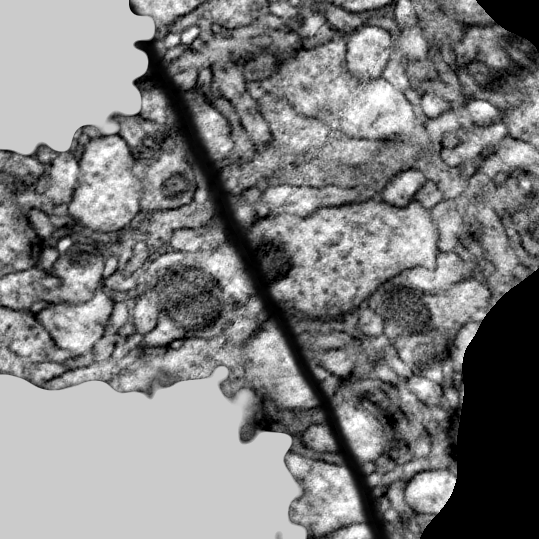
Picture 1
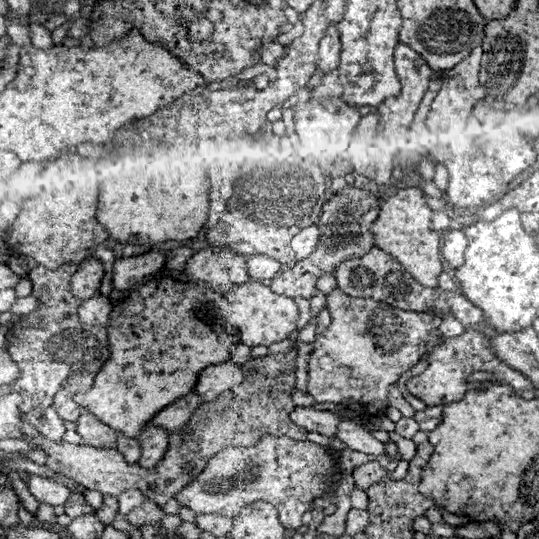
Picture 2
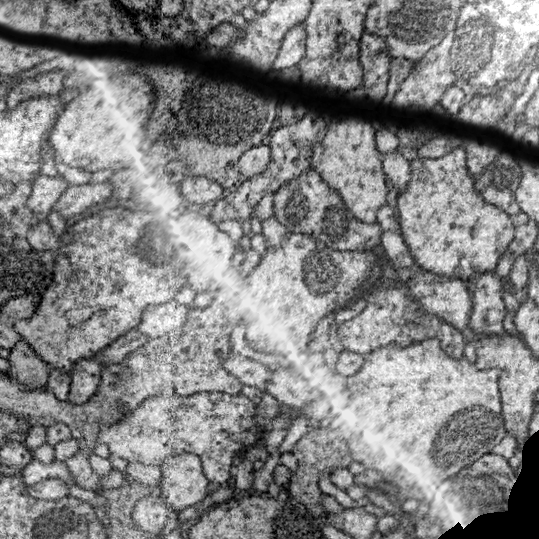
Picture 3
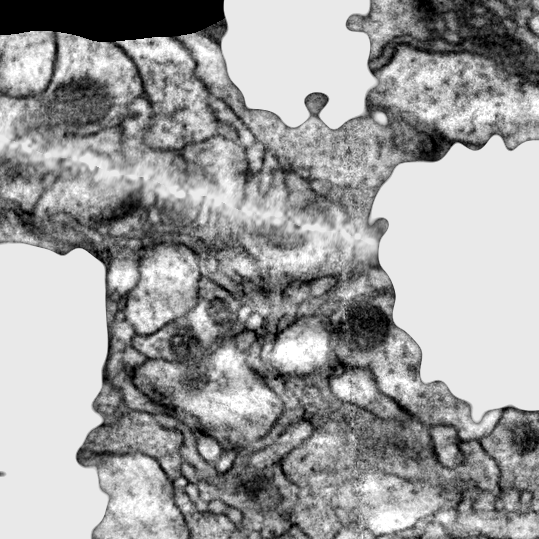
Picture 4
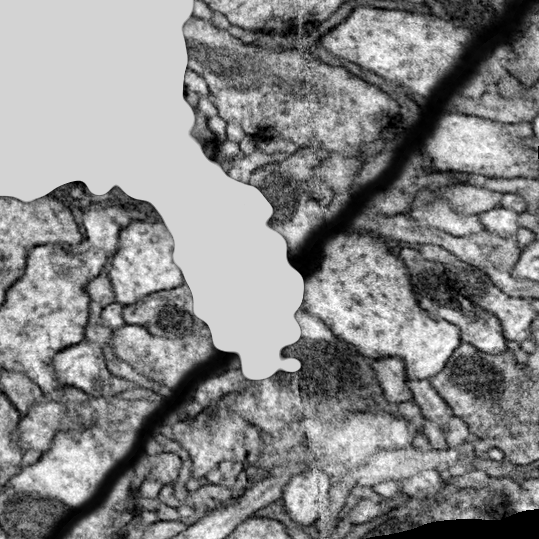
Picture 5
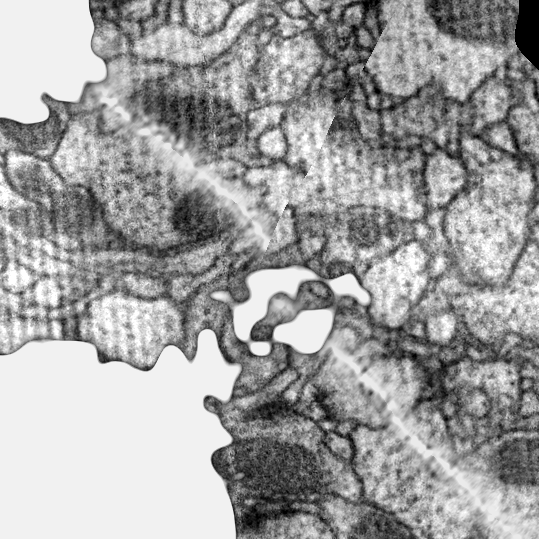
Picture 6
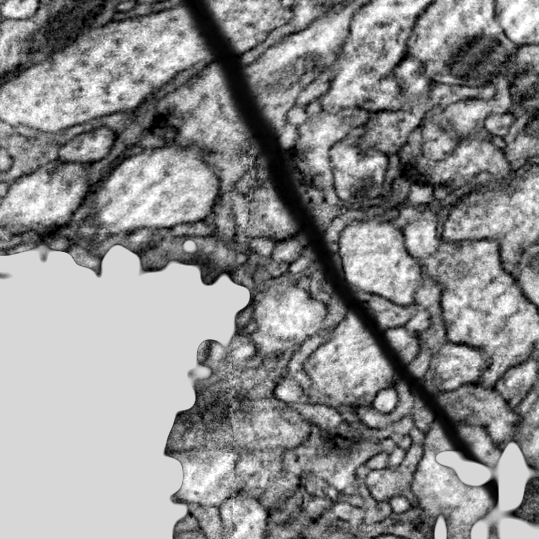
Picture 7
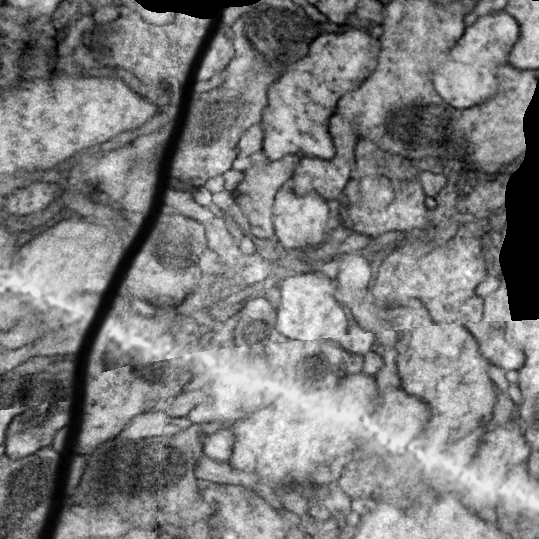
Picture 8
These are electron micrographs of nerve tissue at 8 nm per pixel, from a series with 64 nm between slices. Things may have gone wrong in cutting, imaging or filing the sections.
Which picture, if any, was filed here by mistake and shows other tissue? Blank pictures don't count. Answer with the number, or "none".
none

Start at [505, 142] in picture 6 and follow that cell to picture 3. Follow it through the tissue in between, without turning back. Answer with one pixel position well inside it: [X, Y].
[488, 315]

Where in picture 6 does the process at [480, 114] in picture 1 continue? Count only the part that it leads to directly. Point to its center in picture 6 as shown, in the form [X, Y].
[103, 39]

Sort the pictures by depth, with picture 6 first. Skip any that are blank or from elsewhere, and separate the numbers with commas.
6, 8, 5, 7, 4, 1, 3, 2

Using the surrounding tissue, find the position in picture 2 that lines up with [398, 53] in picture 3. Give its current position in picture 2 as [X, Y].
[431, 66]

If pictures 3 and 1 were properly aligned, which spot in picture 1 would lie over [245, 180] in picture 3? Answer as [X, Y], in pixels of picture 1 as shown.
[205, 231]

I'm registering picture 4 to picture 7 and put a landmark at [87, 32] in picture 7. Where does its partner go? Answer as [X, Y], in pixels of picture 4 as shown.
[486, 59]

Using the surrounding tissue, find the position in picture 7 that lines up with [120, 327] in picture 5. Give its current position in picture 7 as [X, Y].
[411, 328]

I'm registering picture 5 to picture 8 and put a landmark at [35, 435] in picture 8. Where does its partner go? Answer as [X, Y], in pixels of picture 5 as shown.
[475, 331]

